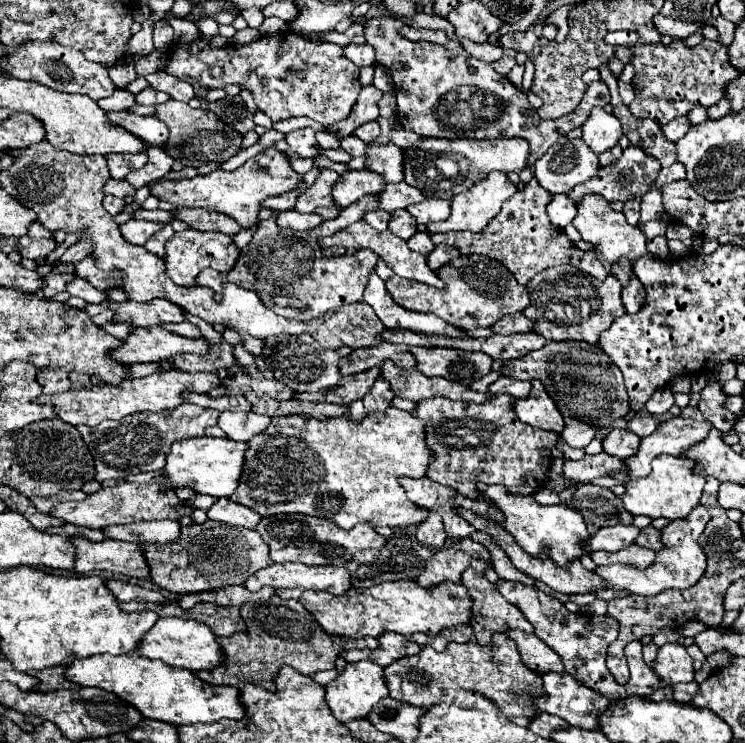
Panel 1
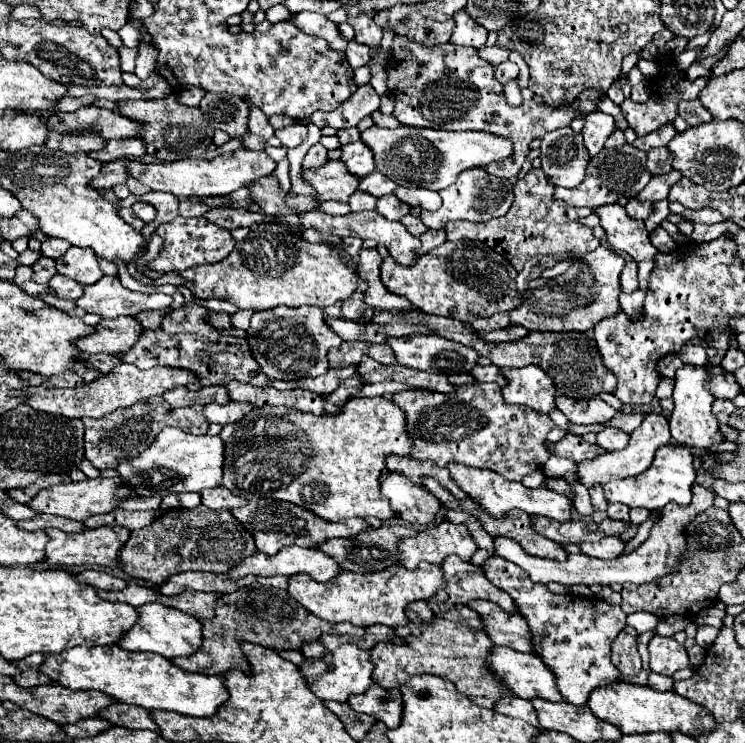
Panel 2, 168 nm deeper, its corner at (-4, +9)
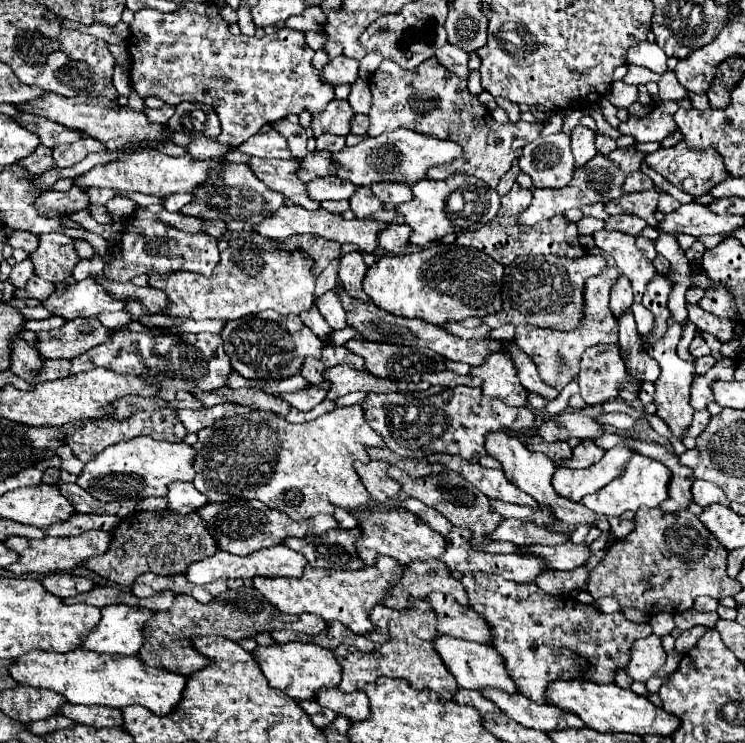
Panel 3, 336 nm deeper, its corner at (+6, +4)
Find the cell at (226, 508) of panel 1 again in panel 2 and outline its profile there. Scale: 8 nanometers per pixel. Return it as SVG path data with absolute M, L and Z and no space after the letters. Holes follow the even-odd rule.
M224 486L218 488L208 488L202 490L202 504L208 506L210 510L232 510L236 506L244 506L244 502L248 502L246 498L240 498L236 494L232 494L230 490L224 490Z

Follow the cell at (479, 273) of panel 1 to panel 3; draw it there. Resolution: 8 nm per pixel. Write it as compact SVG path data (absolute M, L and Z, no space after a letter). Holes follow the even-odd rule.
M434 243L428 249L418 249L414 253L380 257L368 267L362 287L376 307L392 315L416 317L426 323L442 325L498 313L502 307L502 273L504 267L500 263L474 247Z

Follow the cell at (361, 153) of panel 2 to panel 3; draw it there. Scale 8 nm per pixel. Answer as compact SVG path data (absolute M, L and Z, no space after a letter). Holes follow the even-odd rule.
M314 151L314 153L308 153L302 159L300 169L298 169L298 179L308 183L308 181L312 181L316 177L330 175L334 169L336 169L336 165L332 163L328 151Z

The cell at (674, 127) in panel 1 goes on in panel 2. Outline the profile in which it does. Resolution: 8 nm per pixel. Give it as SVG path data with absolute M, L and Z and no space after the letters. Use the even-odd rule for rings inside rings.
M670 122L670 124L660 126L660 130L654 130L650 136L638 138L638 140L634 142L634 146L640 148L640 150L644 150L644 152L648 152L648 148L654 148L654 146L666 146L676 134L678 134L678 132L676 132L674 124Z

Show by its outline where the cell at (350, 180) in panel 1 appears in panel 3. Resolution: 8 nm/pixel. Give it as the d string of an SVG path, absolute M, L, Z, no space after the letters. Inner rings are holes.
M250 157L246 163L254 175L270 187L270 191L278 191L286 195L288 201L294 205L306 207L306 209L320 209L318 201L308 199L306 195L306 185L296 177L298 163L294 159L258 159Z

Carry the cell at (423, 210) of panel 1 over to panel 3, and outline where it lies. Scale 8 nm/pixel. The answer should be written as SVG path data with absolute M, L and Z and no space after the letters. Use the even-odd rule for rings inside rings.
M372 183L370 189L382 203L400 205L400 203L406 203L412 199L410 185L406 185L406 183Z

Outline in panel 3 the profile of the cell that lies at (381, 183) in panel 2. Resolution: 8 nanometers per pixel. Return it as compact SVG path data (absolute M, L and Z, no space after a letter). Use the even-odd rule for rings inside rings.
M326 175L322 179L314 179L310 183L306 183L306 195L314 201L326 201L326 199L348 199L350 195L354 195L356 185L336 179L334 175Z

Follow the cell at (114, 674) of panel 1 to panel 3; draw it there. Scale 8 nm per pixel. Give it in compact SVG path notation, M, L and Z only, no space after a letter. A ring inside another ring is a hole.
M80 647L68 653L28 651L8 667L8 673L20 685L56 691L74 705L106 705L116 709L142 705L156 715L168 715L180 703L186 685L184 675L148 667L136 655L106 655Z

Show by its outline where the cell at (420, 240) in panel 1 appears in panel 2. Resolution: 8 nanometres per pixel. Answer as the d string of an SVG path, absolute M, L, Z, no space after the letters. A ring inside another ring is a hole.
M408 214L406 218L402 218L402 224L408 228L408 232L410 234L414 234L414 236L420 236L420 234L424 234L428 228L420 222L420 218L416 218L416 216L412 216L412 214Z

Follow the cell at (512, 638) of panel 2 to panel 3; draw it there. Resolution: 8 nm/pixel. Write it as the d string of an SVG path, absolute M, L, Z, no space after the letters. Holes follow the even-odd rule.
M442 593L428 595L426 603L434 609L438 617L436 629L440 633L484 643L484 645L490 643L492 631L488 623L480 615L476 615L476 611L472 611L470 607L462 607L450 595L442 595Z

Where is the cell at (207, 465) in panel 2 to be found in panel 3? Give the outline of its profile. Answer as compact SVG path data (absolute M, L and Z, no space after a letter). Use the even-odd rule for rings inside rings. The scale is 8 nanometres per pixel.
M134 437L126 443L106 447L96 459L84 465L78 485L98 501L118 501L122 515L130 515L144 497L164 497L170 481L194 479L194 449L186 443L166 443L150 437Z

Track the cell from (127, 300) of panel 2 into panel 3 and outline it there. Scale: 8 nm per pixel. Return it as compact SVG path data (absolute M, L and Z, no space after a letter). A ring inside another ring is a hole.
M92 277L78 283L54 283L54 291L48 299L40 301L50 313L68 319L94 317L104 311L122 311L124 299L114 299Z

